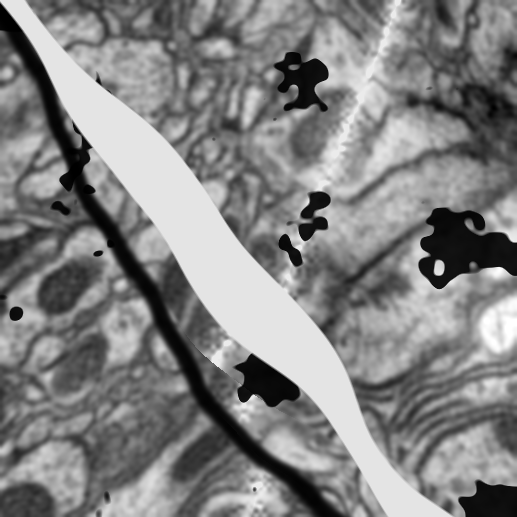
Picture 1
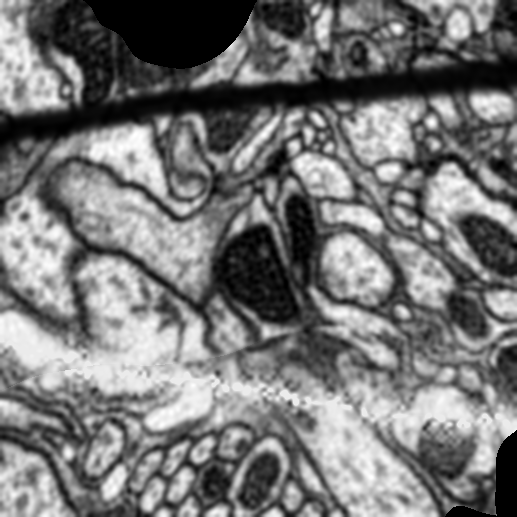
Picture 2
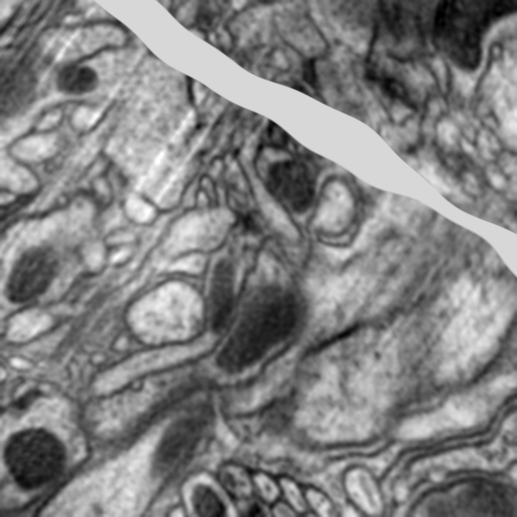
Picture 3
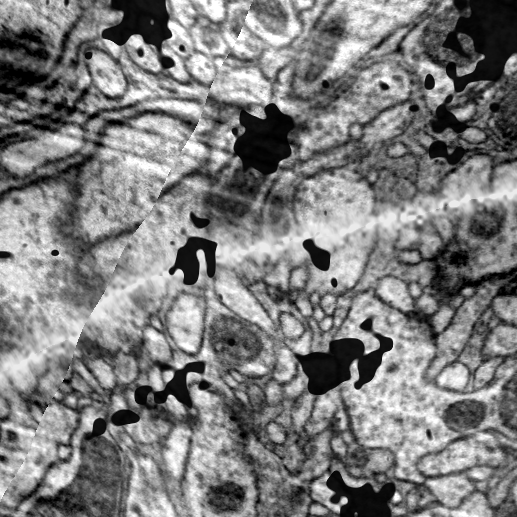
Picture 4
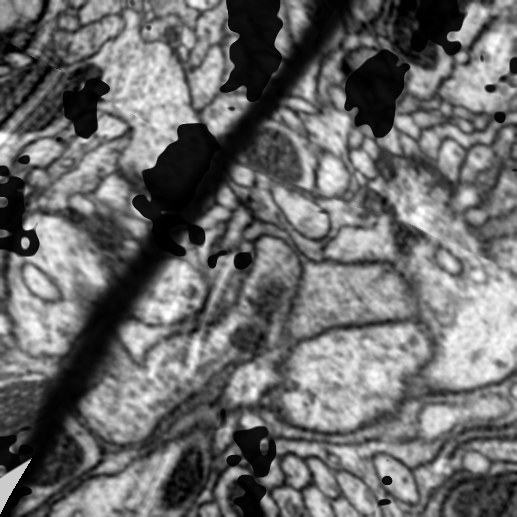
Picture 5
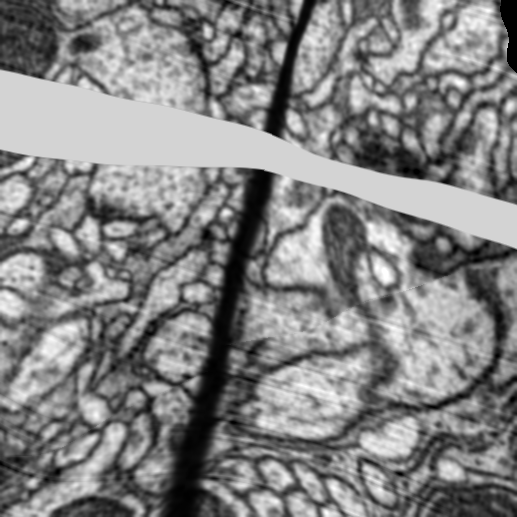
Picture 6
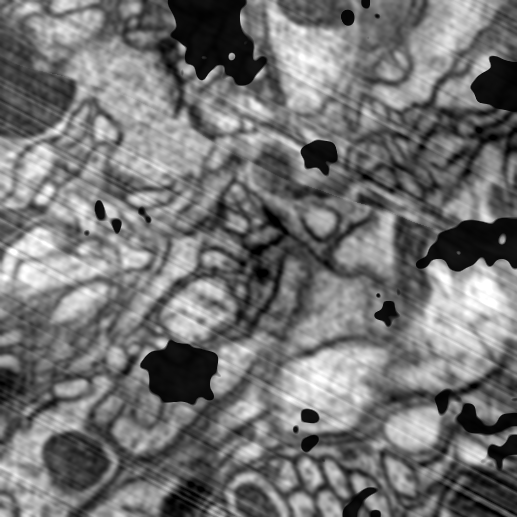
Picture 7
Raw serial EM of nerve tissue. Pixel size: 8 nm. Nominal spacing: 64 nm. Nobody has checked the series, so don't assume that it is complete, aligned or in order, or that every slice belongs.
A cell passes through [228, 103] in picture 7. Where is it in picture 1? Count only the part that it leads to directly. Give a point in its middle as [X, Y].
[175, 127]

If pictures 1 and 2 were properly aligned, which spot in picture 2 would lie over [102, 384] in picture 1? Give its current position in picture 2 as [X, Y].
[440, 330]

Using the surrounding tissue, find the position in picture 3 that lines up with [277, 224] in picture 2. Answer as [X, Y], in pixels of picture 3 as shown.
[247, 273]

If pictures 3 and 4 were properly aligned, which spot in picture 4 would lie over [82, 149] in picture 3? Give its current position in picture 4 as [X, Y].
[452, 345]

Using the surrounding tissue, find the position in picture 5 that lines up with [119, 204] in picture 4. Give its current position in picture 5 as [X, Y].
[391, 344]

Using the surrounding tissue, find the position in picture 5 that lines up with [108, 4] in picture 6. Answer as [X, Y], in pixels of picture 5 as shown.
[106, 35]

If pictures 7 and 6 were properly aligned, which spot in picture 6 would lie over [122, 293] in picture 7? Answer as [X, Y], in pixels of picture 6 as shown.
[104, 328]

